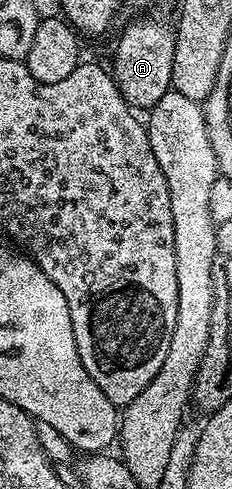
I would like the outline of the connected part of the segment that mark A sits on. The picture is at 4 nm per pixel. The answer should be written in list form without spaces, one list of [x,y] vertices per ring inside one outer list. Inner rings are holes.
[[[136,19],[121,33],[116,43],[116,64],[111,64],[110,70],[129,107],[150,109],[171,88],[175,40],[173,24],[160,19]]]

